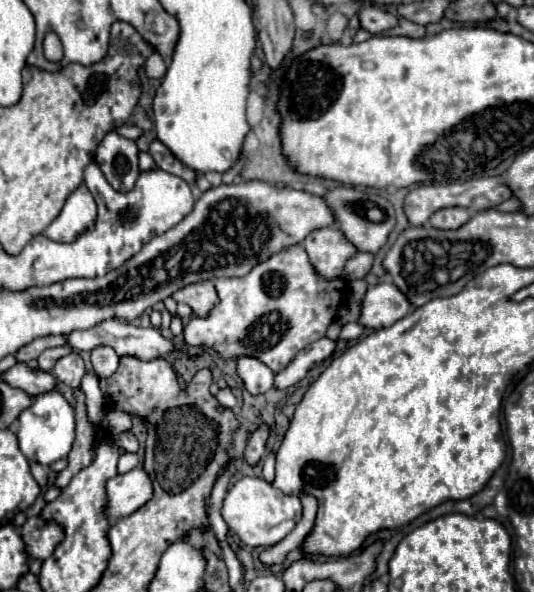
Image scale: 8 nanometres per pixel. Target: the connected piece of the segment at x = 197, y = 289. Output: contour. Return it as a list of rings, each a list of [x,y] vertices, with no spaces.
[[[198,282],[198,284],[190,284],[182,290],[178,290],[172,296],[176,302],[186,302],[196,316],[208,316],[212,306],[216,306],[218,302],[218,294],[214,288],[214,282]]]

